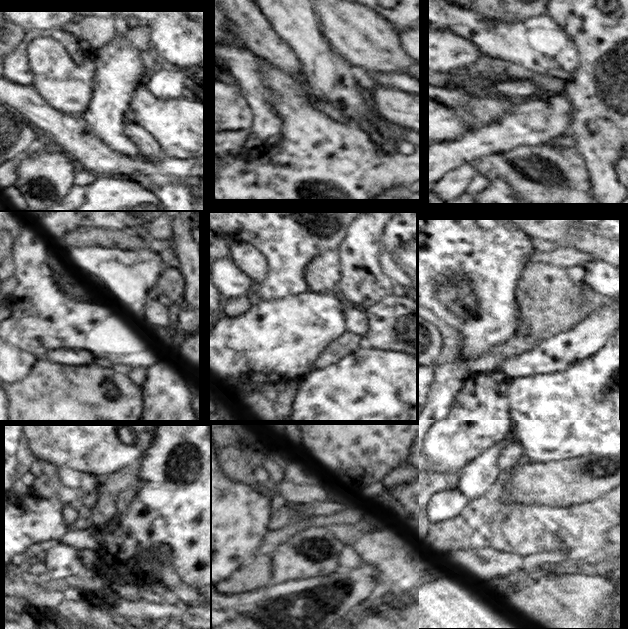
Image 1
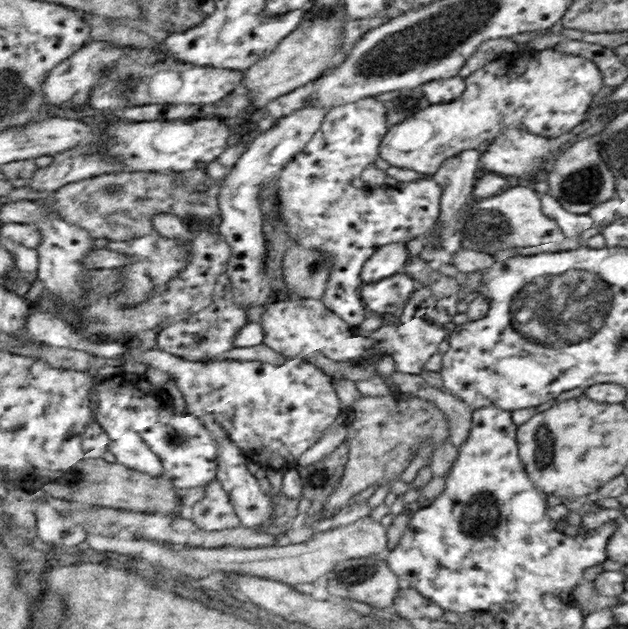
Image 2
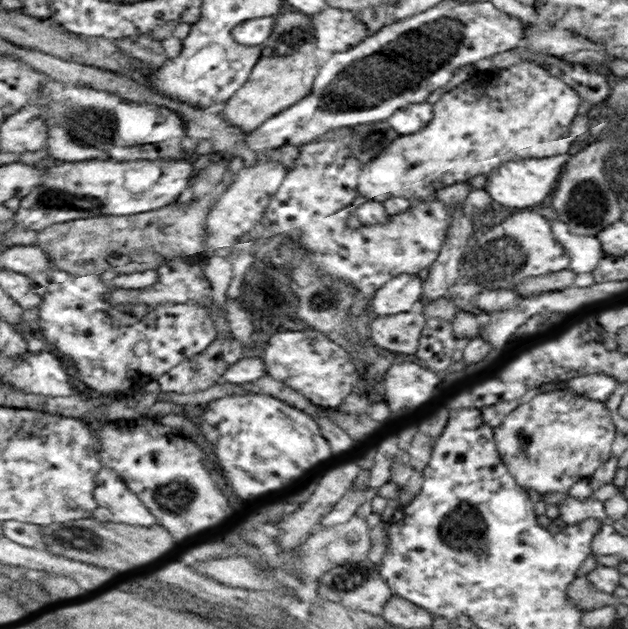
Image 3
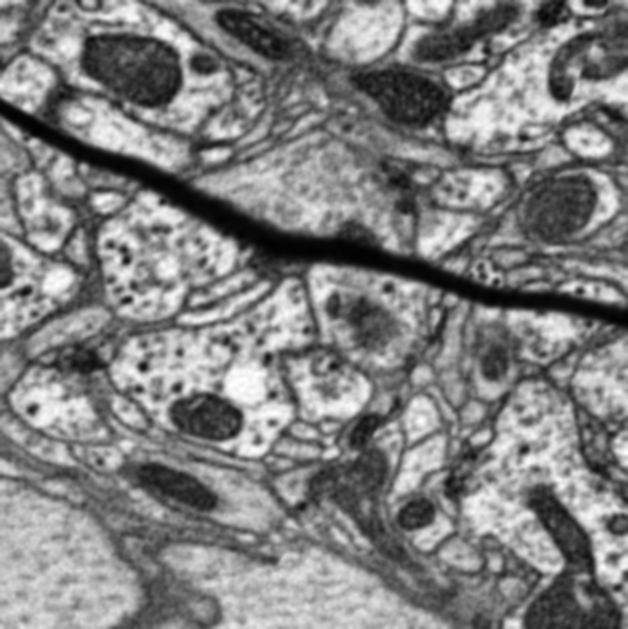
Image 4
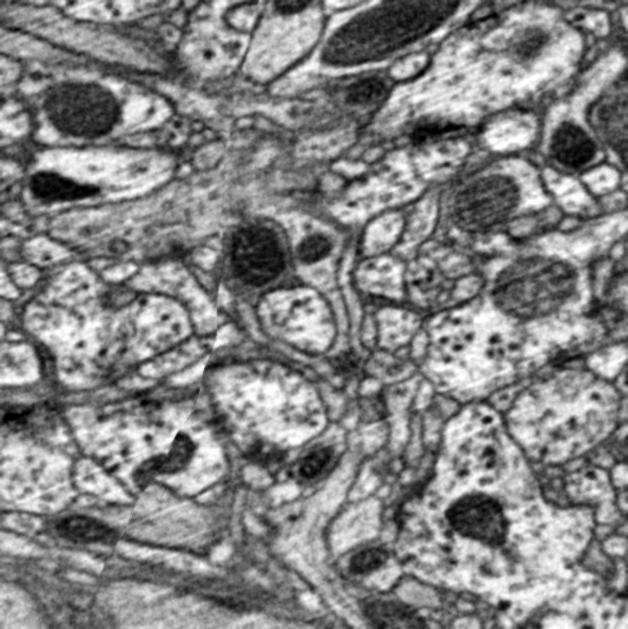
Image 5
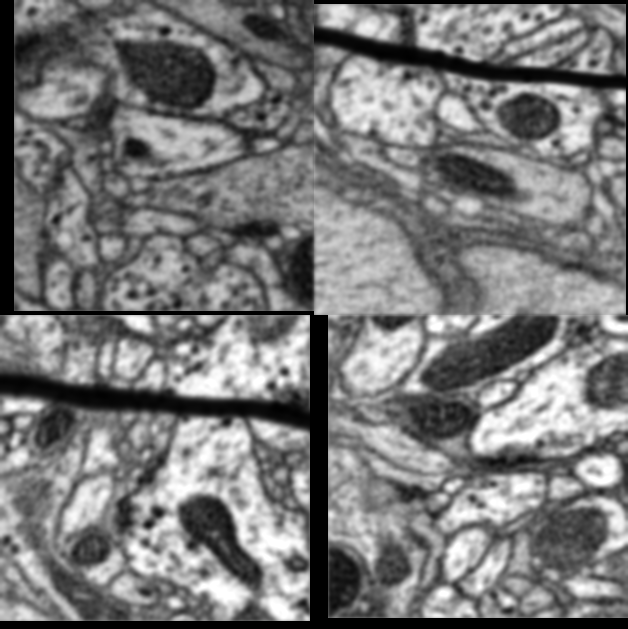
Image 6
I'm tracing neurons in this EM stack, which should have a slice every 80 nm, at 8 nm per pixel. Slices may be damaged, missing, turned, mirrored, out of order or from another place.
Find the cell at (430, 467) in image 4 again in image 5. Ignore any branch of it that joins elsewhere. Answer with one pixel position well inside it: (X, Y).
(361, 523)

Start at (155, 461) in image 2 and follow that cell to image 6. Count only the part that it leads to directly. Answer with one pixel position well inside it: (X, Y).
(453, 110)

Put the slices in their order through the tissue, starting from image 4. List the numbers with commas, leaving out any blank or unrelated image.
4, 6, 5, 3, 2, 1

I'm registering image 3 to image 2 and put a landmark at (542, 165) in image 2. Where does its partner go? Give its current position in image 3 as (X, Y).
(540, 188)

